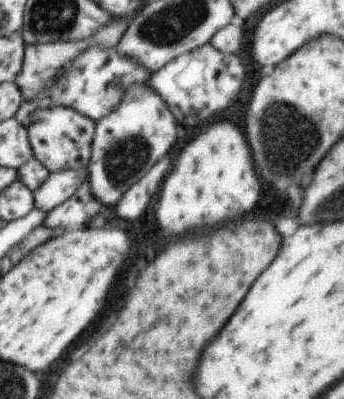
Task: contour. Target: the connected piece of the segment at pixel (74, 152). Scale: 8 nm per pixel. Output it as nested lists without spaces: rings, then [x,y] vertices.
[[[50,106],[36,110],[26,126],[32,154],[49,173],[87,168],[92,152],[95,121],[66,106]]]

